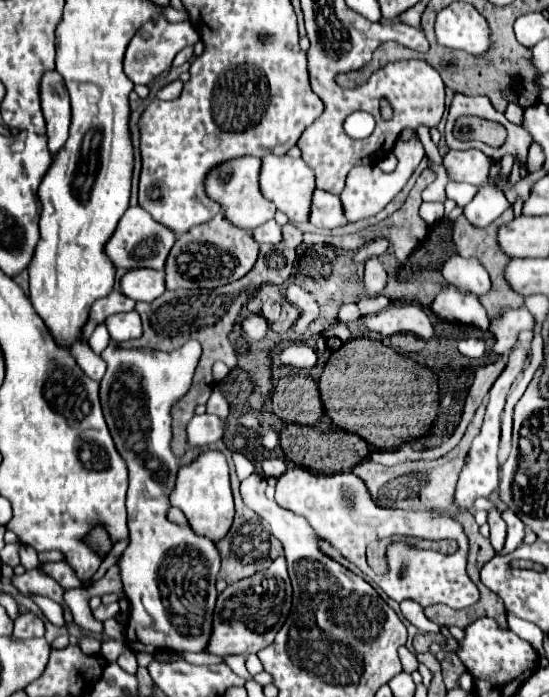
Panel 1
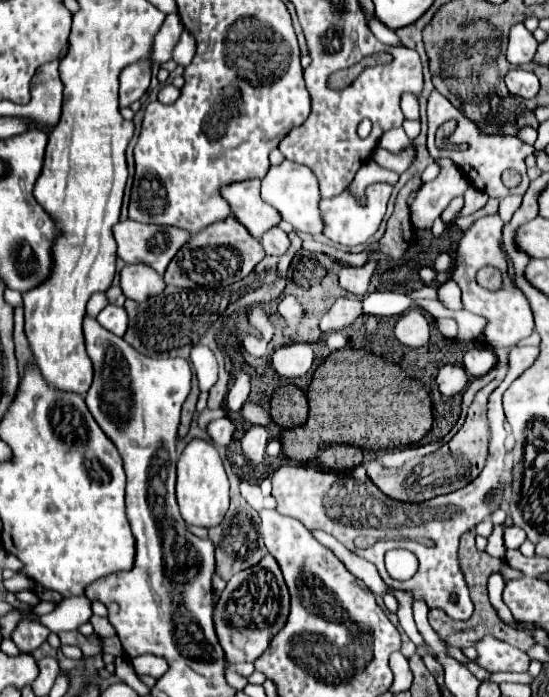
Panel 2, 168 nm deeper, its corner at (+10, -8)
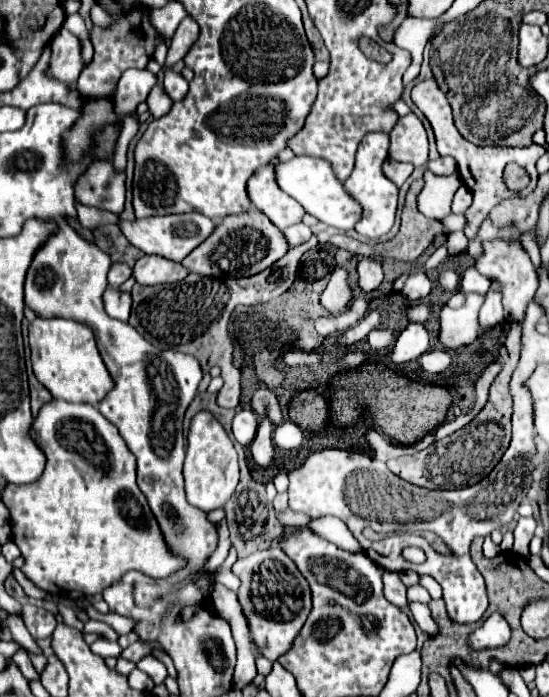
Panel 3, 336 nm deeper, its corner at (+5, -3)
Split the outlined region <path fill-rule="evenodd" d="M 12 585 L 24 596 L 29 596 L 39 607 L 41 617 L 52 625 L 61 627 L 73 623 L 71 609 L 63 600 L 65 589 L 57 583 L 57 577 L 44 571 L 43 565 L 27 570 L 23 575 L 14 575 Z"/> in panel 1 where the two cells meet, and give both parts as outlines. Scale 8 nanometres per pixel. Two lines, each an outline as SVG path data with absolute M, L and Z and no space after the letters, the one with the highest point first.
M43 565L27 570L23 575L14 575L12 585L24 596L36 594L36 596L48 597L48 599L57 602L63 611L65 623L73 623L71 609L63 600L65 589L57 583L57 577L44 571Z
M30 594L29 598L39 607L41 617L46 618L52 625L57 625L57 627L66 625L63 611L57 602L48 599L48 597L36 596L36 594Z

